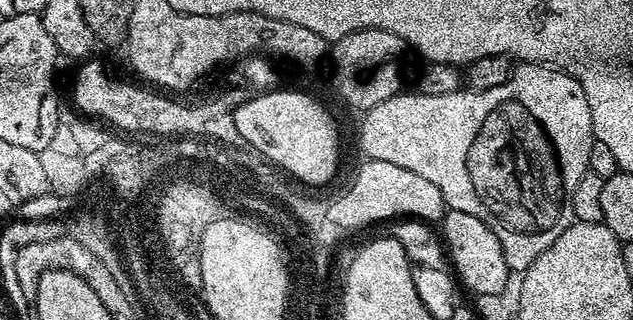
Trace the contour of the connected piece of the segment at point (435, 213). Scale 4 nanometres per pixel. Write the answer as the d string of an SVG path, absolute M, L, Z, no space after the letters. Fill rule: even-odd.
M366 160L364 164L353 182L348 182L344 201L337 202L332 209L332 218L341 222L343 228L361 225L361 221L373 221L376 217L437 223L445 216L447 206L439 187L423 179L423 175L415 175L415 171L407 171L407 167L395 167L395 163Z

